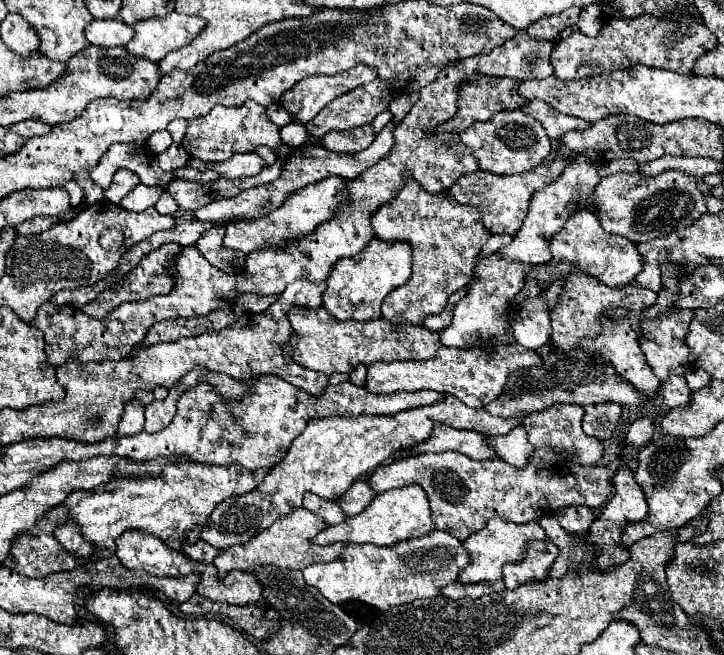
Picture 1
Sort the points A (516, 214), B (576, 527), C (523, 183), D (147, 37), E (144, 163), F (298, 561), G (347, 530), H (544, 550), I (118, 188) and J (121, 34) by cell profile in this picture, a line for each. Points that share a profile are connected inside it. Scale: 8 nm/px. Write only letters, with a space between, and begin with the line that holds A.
A C
B
D
E
F
G
H
I
J

